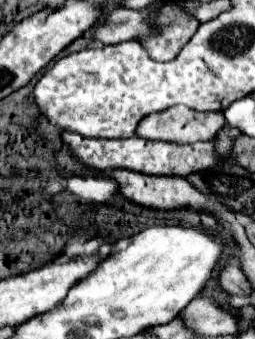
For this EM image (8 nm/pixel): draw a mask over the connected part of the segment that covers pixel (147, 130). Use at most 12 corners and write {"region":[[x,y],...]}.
{"region":[[172,106],[140,120],[136,136],[176,144],[210,142],[222,112]]}

